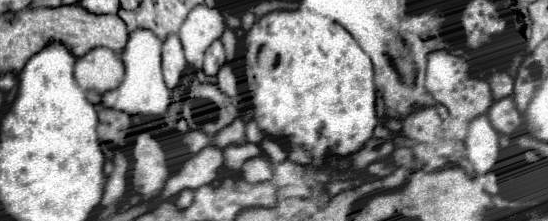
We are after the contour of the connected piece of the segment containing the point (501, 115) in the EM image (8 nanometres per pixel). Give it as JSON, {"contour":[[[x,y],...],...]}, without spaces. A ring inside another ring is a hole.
{"contour":[[[511,96],[507,98],[501,98],[493,104],[493,108],[489,108],[487,112],[489,116],[489,122],[491,126],[501,132],[501,134],[507,134],[507,136],[513,136],[515,132],[521,130],[523,126],[523,116],[519,114],[517,106],[515,106],[515,100]]]}

